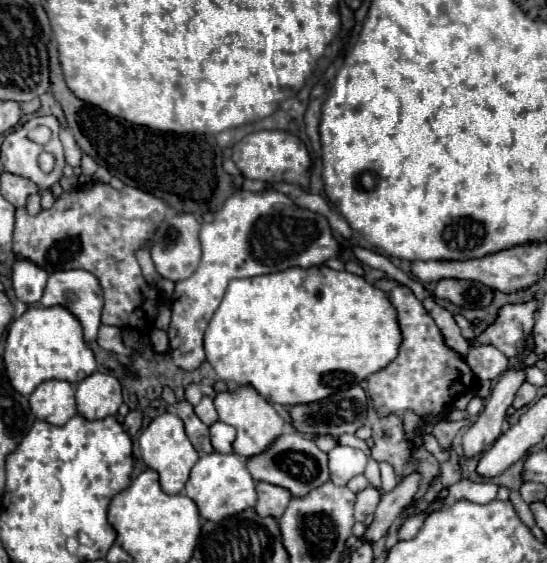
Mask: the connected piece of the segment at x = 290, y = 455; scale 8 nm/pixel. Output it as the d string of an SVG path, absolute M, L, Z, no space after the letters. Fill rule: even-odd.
M290 433L290 435L280 435L268 451L264 451L258 457L252 457L246 461L252 477L256 481L272 483L278 487L284 487L290 491L292 497L304 497L304 493L310 493L312 489L318 489L324 485L324 481L330 479L328 473L328 455L316 447L312 439L300 437L302 433Z

